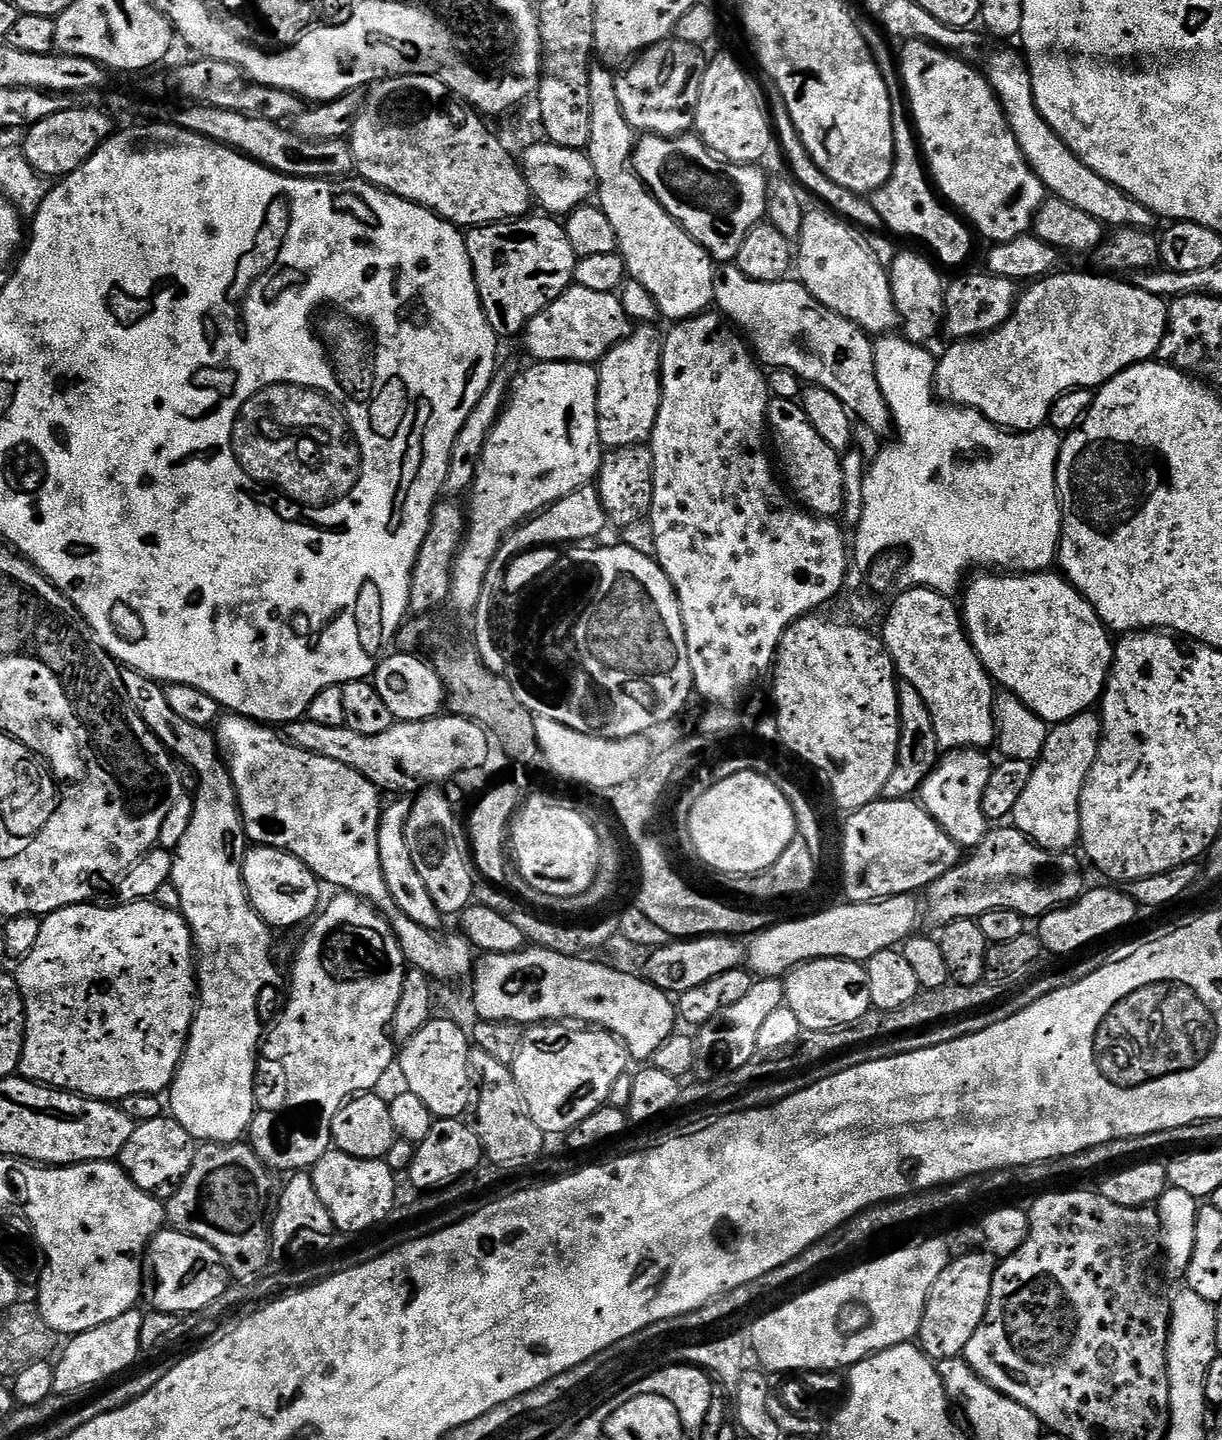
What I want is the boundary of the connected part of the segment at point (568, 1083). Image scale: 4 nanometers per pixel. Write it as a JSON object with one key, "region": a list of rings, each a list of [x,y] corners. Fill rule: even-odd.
{"region":[[[549,1022],[529,1027],[511,1064],[530,1118],[546,1134],[571,1132],[582,1118],[608,1104],[614,1082],[629,1071],[627,1048],[611,1032]]]}

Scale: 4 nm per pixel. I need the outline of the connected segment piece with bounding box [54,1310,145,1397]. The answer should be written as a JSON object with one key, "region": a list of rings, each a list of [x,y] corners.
{"region":[[[133,1310],[114,1318],[114,1322],[106,1322],[94,1330],[86,1330],[82,1334],[71,1337],[68,1344],[59,1353],[60,1361],[55,1361],[54,1393],[58,1396],[71,1397],[72,1392],[80,1392],[83,1388],[92,1388],[119,1372],[124,1372],[136,1359],[142,1356],[140,1351],[140,1335],[145,1313]]]}

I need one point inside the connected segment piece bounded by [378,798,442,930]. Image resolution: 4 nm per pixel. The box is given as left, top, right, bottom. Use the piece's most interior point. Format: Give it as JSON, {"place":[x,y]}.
{"place":[406,887]}

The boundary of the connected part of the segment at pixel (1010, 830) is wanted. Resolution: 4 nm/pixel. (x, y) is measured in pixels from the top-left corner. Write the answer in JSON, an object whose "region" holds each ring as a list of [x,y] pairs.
{"region":[[[1015,826],[993,827],[977,848],[971,849],[955,868],[942,874],[942,878],[938,878],[926,889],[928,920],[935,926],[943,926],[955,920],[976,920],[990,910],[1014,910],[1026,918],[1039,918],[1056,908],[1072,904],[1086,891],[1080,864],[1072,855],[1071,851],[1047,852],[1023,836]]]}

